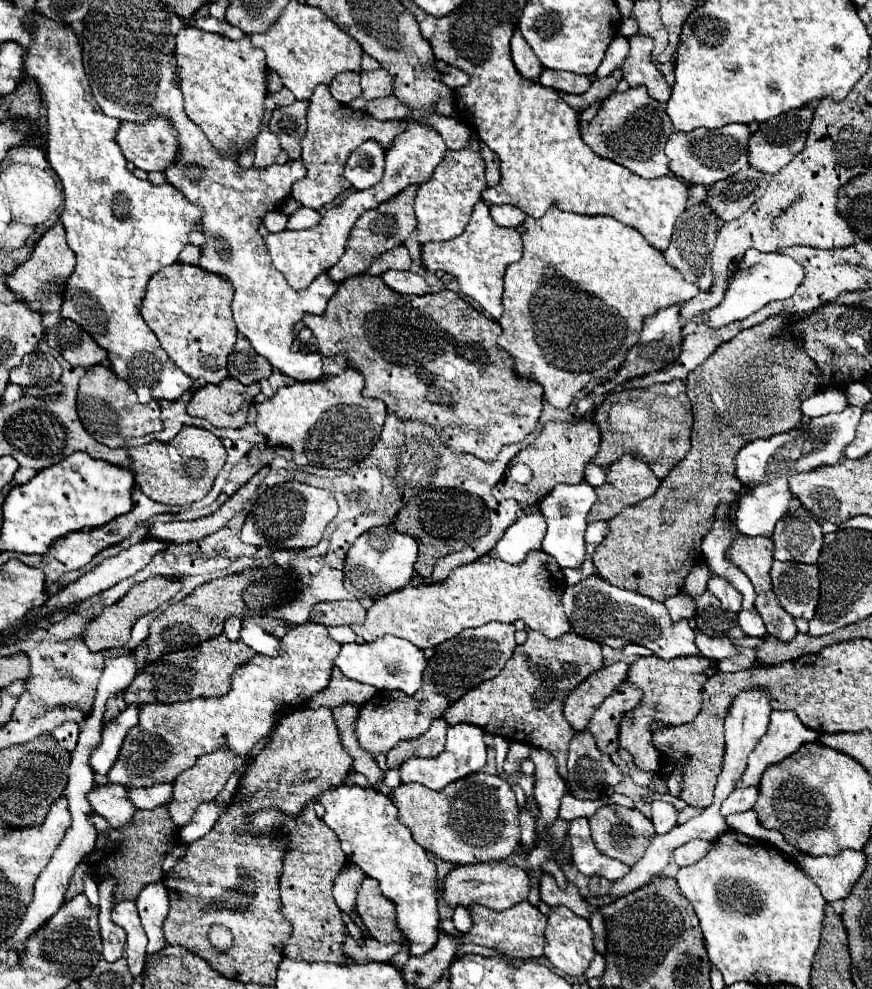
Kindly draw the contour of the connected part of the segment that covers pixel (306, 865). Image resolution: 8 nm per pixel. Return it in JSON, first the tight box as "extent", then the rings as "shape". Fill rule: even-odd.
{"extent":[249,805,347,965],"shape":[[[309,805],[297,819],[291,819],[275,809],[263,809],[251,815],[249,827],[251,833],[271,833],[271,829],[285,829],[291,839],[291,849],[285,855],[281,873],[281,903],[283,915],[293,923],[293,931],[291,939],[283,947],[283,955],[291,959],[299,957],[305,961],[331,961],[345,965],[347,957],[343,953],[343,939],[347,929],[331,893],[333,877],[345,863],[345,855],[335,831],[331,831],[323,819],[317,817],[313,805]]]}

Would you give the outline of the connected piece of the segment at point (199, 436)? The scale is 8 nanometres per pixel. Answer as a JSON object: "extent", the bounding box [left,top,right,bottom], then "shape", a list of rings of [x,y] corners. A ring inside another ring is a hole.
{"extent":[131,427,225,505],"shape":[[[185,427],[175,439],[161,443],[149,441],[141,447],[131,447],[131,471],[137,487],[149,497],[165,505],[191,505],[201,501],[213,487],[213,481],[225,465],[225,447],[219,437],[207,429]]]}

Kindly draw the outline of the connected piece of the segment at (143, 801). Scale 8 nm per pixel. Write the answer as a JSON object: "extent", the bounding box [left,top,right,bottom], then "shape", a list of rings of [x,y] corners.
{"extent":[129,783,173,810],"shape":[[[163,783],[163,785],[153,785],[147,789],[131,789],[129,791],[135,807],[139,810],[151,810],[161,807],[171,801],[173,797],[173,783]]]}

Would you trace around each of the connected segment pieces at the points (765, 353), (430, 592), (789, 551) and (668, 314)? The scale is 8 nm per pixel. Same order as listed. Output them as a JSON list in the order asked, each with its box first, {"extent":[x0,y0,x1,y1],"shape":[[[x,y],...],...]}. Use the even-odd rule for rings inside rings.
[{"extent":[593,313,819,601],"shape":[[[789,313],[767,317],[763,323],[751,329],[743,329],[731,341],[719,345],[705,363],[687,375],[685,385],[695,417],[691,431],[693,449],[661,481],[655,495],[643,503],[637,503],[635,507],[625,507],[615,519],[607,521],[609,533],[593,553],[593,563],[603,579],[617,587],[643,593],[655,601],[665,601],[667,597],[681,593],[691,567],[695,563],[703,563],[701,541],[711,531],[715,509],[719,505],[729,505],[741,489],[735,475],[735,457],[739,449],[755,439],[767,439],[775,433],[797,427],[797,423],[801,423],[803,399],[819,391],[819,367],[813,363],[813,359],[807,357],[801,343],[797,343],[797,337],[789,335],[793,333],[789,331],[791,323],[793,315]]]},{"extent":[351,551,571,649],"shape":[[[531,551],[525,561],[517,565],[509,565],[497,557],[487,557],[487,561],[477,559],[457,567],[447,577],[447,583],[405,587],[403,591],[393,591],[391,595],[379,597],[369,607],[365,623],[351,625],[351,629],[365,641],[395,635],[411,641],[419,649],[429,649],[453,639],[467,627],[481,627],[489,621],[515,623],[519,619],[529,629],[539,631],[549,639],[557,639],[571,631],[561,603],[563,591],[563,571],[545,551]]]},{"extent":[773,509,823,563],"shape":[[[791,509],[773,531],[773,557],[777,561],[815,563],[823,545],[823,533],[819,523],[803,509]]]},{"extent":[611,305,683,385],"shape":[[[679,305],[665,307],[659,313],[645,319],[641,335],[639,335],[639,343],[627,351],[627,359],[619,367],[617,377],[611,379],[611,385],[625,383],[633,377],[643,377],[647,373],[653,373],[653,371],[659,371],[659,369],[665,369],[667,365],[671,365],[677,359],[677,353],[681,351],[681,327],[683,325],[681,325],[681,317],[679,317]]]}]

